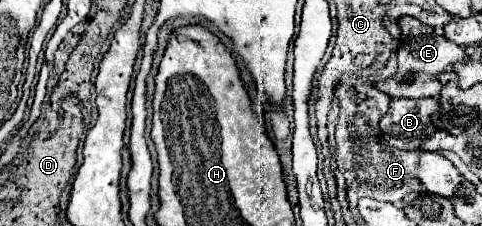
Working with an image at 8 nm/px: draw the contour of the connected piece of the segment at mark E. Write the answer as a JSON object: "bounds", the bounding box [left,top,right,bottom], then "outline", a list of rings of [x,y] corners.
{"bounds":[375,16,465,98],"outline":[[[403,16],[401,22],[401,44],[399,44],[399,70],[395,78],[377,82],[375,86],[391,98],[439,98],[443,84],[439,82],[441,72],[449,72],[457,60],[465,60],[465,48],[445,40],[441,32],[421,24],[417,18]]]}

